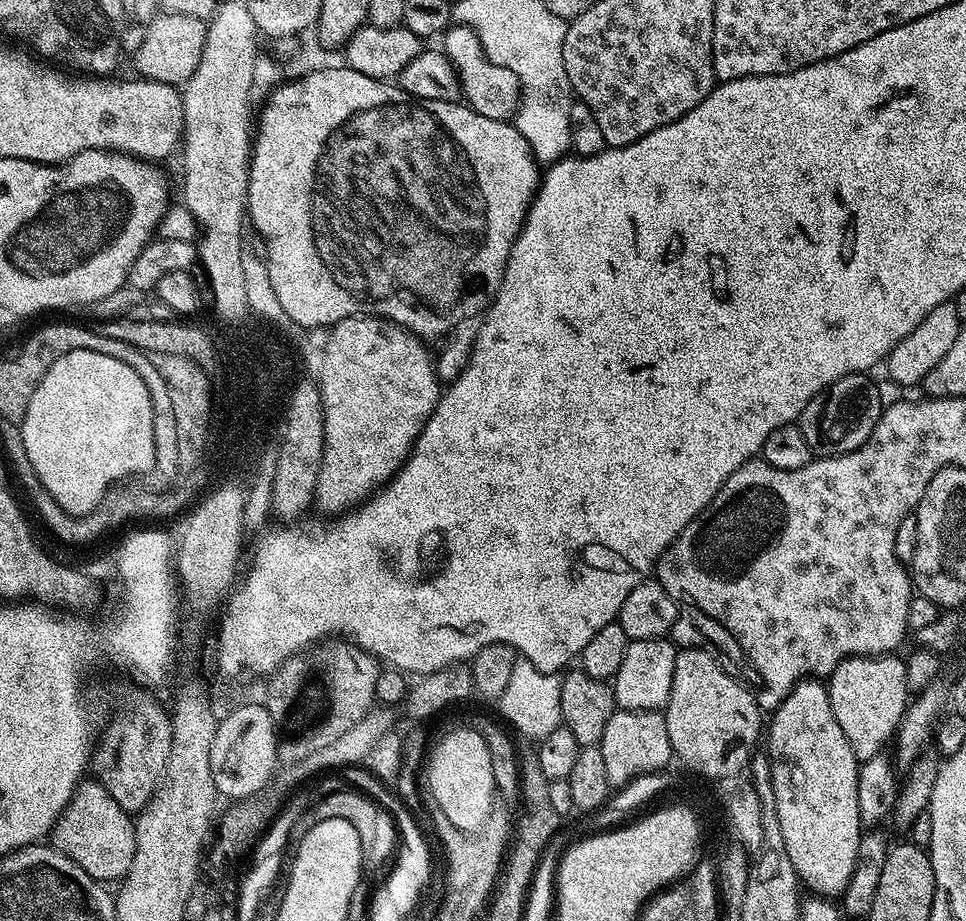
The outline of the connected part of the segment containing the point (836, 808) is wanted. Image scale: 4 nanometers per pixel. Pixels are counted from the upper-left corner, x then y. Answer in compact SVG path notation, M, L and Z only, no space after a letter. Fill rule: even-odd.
M819 679L799 680L771 716L772 725L766 728L766 755L772 765L774 802L786 854L790 854L796 875L809 893L843 897L850 874L854 874L862 835L858 808L861 761L850 750L846 734L830 710L827 687Z

